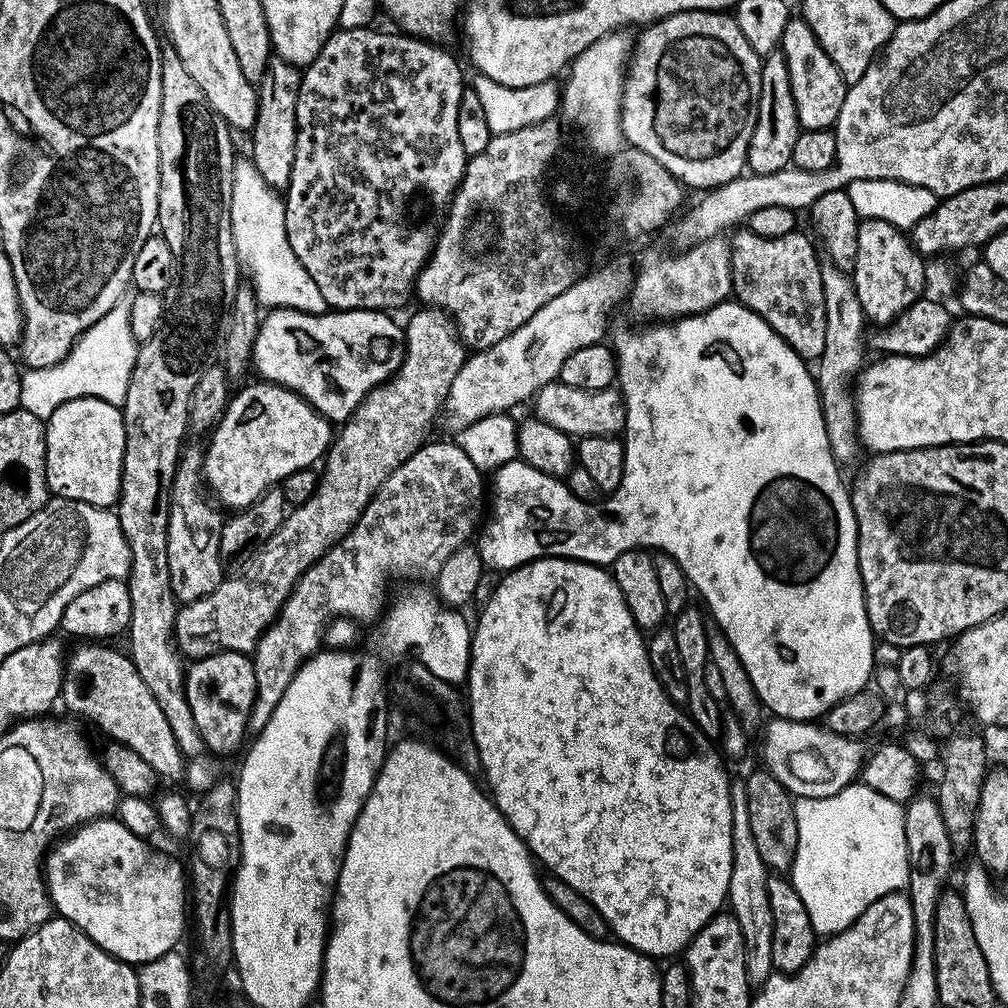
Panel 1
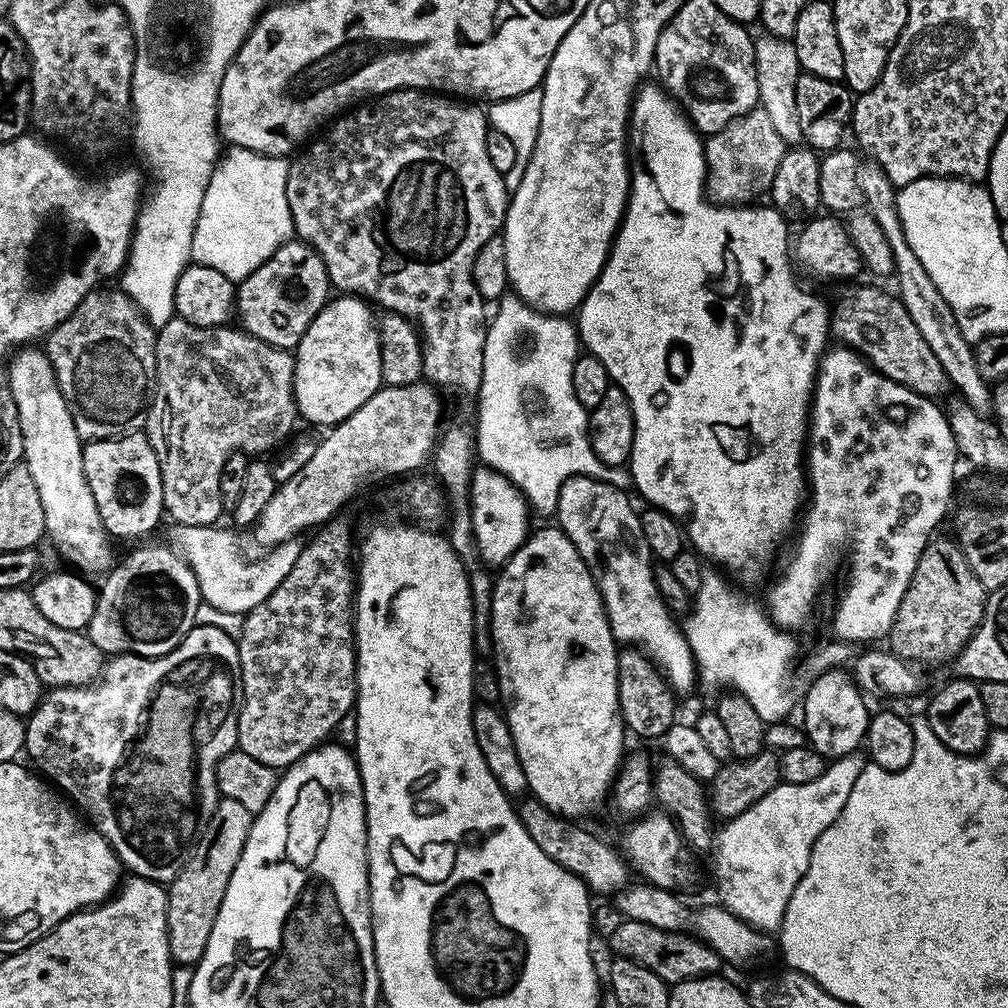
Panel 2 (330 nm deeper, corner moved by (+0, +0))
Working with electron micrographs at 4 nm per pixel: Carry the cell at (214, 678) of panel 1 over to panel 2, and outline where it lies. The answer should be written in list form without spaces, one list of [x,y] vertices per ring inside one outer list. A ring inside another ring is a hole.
[[[197,624],[195,628],[188,631],[186,638],[177,648],[166,654],[161,656],[112,656],[105,663],[98,682],[93,682],[83,688],[53,688],[45,691],[40,703],[36,705],[36,711],[27,717],[24,726],[23,751],[26,756],[28,752],[29,758],[33,760],[31,763],[69,801],[74,802],[75,807],[87,817],[92,827],[107,838],[116,852],[117,858],[120,859],[121,865],[129,873],[144,876],[147,880],[170,882],[184,869],[186,862],[192,857],[192,849],[198,839],[196,815],[200,812],[200,795],[204,792],[203,815],[205,817],[213,816],[216,813],[216,803],[222,799],[219,786],[216,784],[216,767],[224,755],[230,754],[237,747],[236,727],[240,713],[240,700],[238,699],[240,695],[239,643],[230,634],[218,630],[218,626]]]

